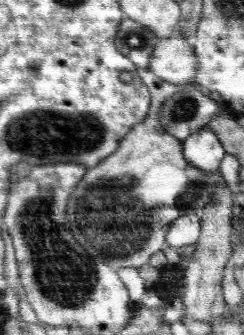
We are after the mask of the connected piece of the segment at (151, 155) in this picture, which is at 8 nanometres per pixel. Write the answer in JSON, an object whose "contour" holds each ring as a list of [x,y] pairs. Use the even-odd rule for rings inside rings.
{"contour":[[[137,67],[136,73],[151,96],[150,111],[146,119],[130,129],[112,155],[86,170],[67,201],[66,208],[69,231],[72,232],[74,239],[94,257],[98,264],[107,264],[115,270],[120,267],[140,268],[142,264],[148,263],[150,257],[158,250],[162,251],[166,245],[165,237],[172,221],[190,212],[202,215],[212,194],[218,188],[226,187],[220,170],[205,172],[188,163],[183,156],[181,140],[172,137],[160,123],[159,111],[162,104],[170,96],[182,93],[184,85],[170,84],[158,78],[148,68]]]}

